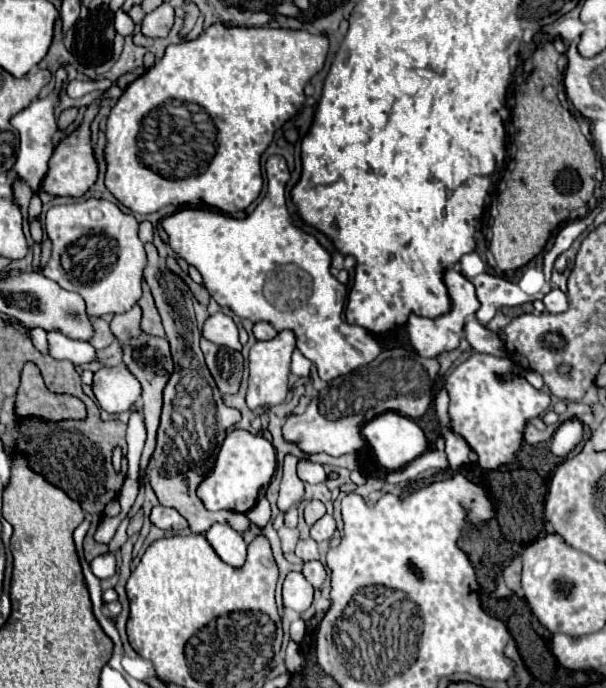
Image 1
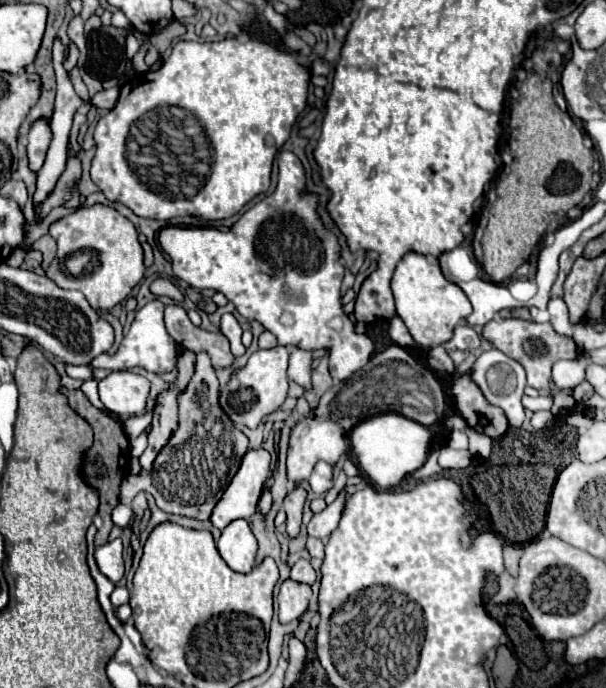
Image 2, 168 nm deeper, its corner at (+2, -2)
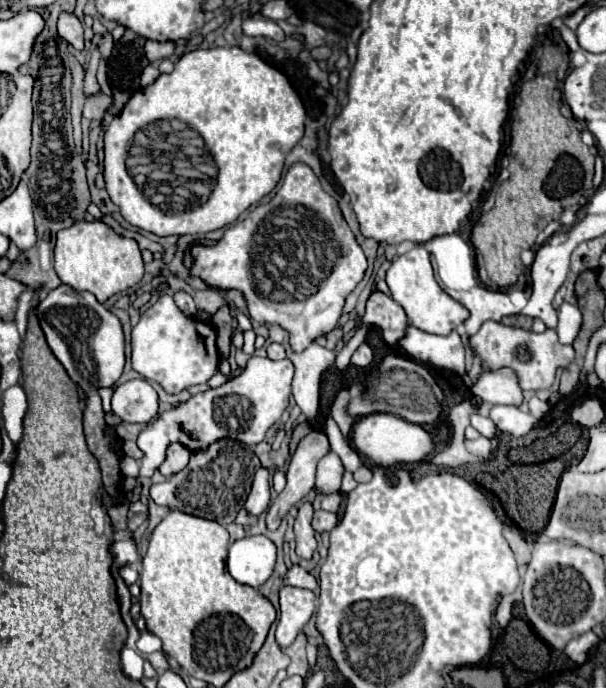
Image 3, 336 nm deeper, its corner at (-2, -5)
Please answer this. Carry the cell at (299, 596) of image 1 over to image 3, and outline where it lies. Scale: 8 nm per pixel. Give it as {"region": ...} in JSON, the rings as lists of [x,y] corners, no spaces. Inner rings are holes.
{"region":[[[283,586],[279,592],[279,604],[281,616],[275,630],[275,640],[279,648],[287,648],[313,616],[317,608],[317,596],[311,590]]]}

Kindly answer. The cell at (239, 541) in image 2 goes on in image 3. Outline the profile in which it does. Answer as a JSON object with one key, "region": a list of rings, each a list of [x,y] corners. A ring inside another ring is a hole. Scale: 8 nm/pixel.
{"region":[[[245,536],[231,544],[227,568],[239,584],[259,588],[273,574],[277,548],[267,536]]]}

